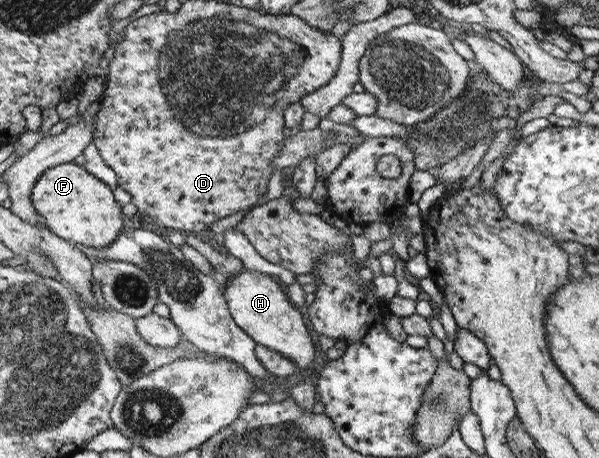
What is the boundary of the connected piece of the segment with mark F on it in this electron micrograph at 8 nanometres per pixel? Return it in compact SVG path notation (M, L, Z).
M75 162L61 163L46 169L45 173L39 177L32 187L31 202L33 207L39 212L46 227L57 237L67 242L77 243L77 245L87 248L104 249L108 247L125 227L121 205L115 200L113 190L98 177L89 173L84 166L79 166Z

